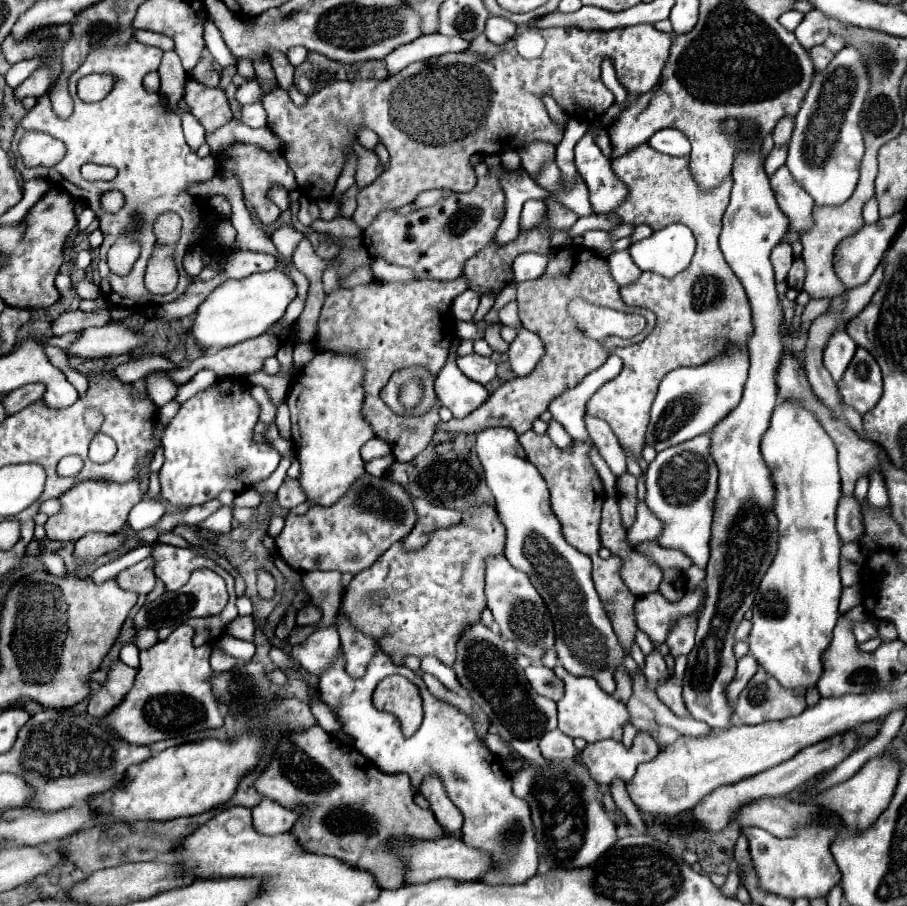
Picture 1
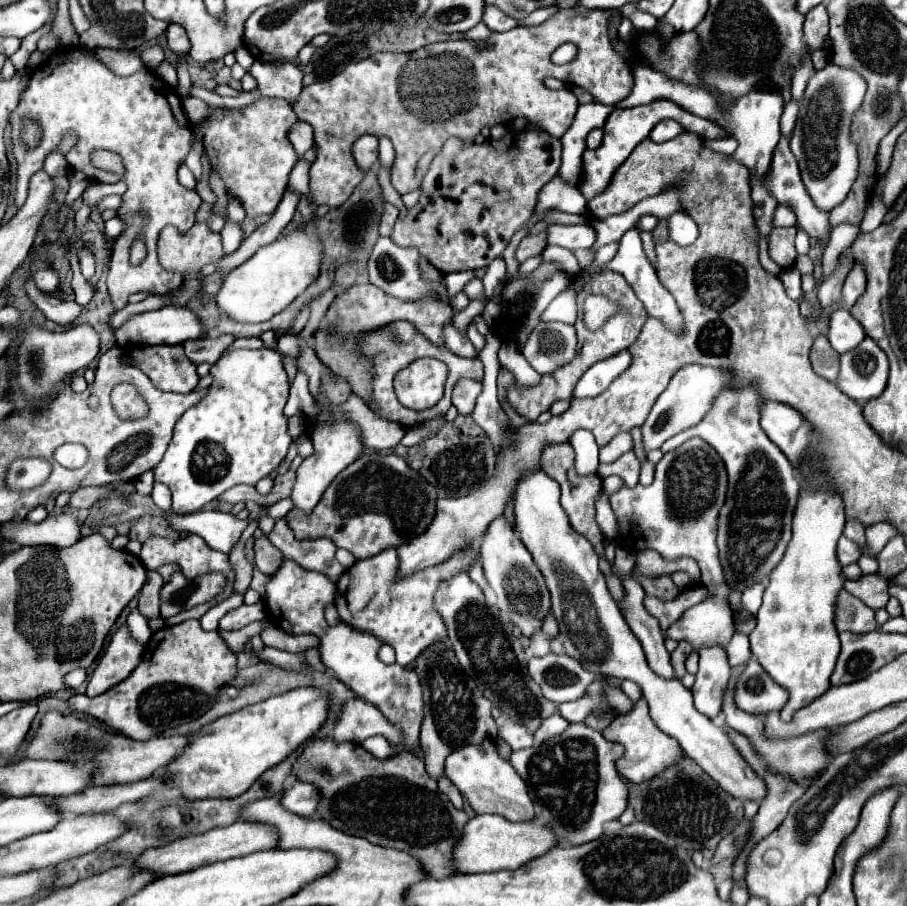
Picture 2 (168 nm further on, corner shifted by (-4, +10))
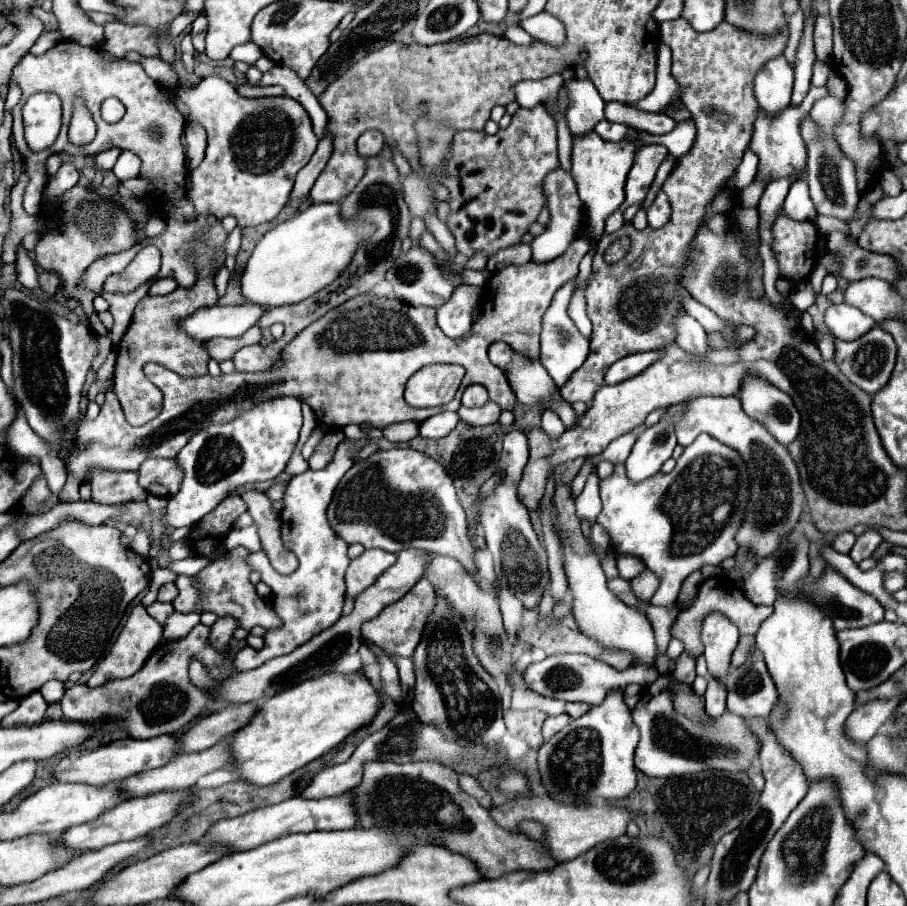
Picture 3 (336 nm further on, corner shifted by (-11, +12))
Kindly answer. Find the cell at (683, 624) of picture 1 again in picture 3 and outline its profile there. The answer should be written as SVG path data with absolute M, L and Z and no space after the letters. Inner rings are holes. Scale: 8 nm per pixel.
M685 652L675 660L675 670L673 670L673 676L683 682L683 684L693 684L695 680L695 658L691 656L685 656Z

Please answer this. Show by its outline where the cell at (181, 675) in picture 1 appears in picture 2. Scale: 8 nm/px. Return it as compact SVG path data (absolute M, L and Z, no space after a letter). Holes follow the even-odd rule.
M186 620L176 626L164 626L158 632L152 634L148 646L144 648L142 662L138 668L118 686L112 690L100 694L100 696L74 696L70 698L70 706L76 712L84 712L106 726L114 728L116 732L134 738L134 740L148 740L164 732L166 728L180 726L184 722L192 722L198 716L202 716L206 710L210 710L220 696L220 690L236 678L236 654L228 650L224 640L218 636L218 632L206 632L202 630L198 620Z

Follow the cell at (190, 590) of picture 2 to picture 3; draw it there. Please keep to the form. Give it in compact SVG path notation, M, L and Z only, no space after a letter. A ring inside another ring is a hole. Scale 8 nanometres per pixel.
M240 546L228 551L225 559L212 561L194 577L179 576L175 582L179 588L179 596L173 600L175 610L180 613L206 611L213 612L218 617L231 616L239 620L239 626L245 630L251 630L253 626L263 626L267 630L281 626L282 620L259 598L255 586L249 582L251 570L247 570L247 554L249 550Z

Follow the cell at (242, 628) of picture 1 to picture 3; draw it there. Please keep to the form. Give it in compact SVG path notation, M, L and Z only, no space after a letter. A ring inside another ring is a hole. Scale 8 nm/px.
M217 618L217 622L211 626L211 646L215 646L219 652L223 652L227 648L227 644L231 642L231 636L237 626L239 624L235 618Z

